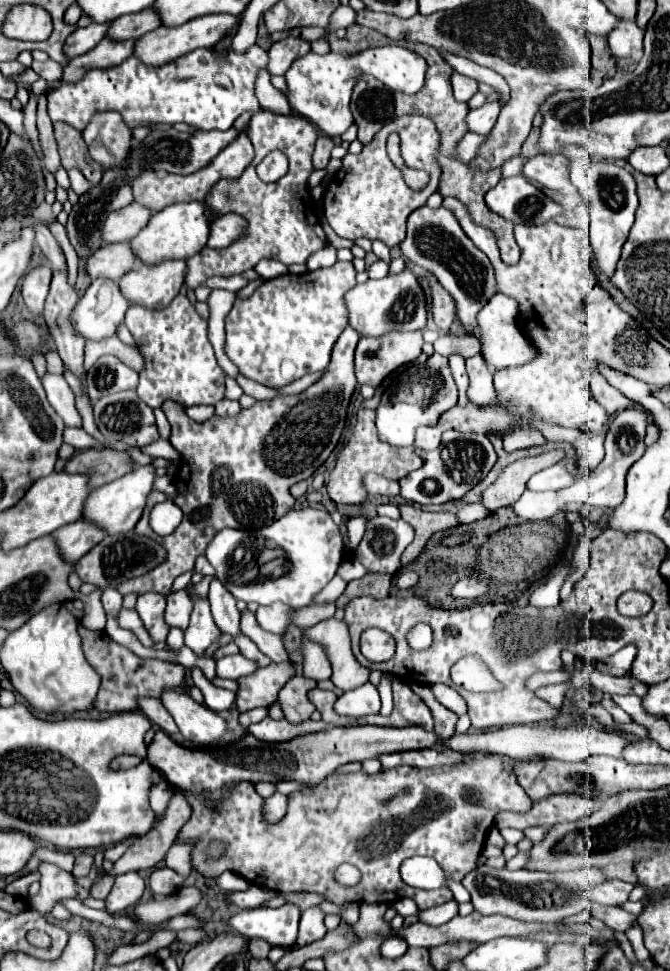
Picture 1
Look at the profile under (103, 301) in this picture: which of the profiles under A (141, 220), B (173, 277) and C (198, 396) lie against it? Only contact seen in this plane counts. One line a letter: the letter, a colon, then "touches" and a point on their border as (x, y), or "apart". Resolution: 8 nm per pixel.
A: apart
B: touches (122, 293)
C: touches (125, 312)

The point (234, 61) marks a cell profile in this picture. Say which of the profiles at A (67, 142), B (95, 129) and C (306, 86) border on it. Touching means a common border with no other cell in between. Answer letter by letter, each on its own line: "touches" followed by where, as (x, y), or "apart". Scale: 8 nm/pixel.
A: touches (69, 125)
B: touches (108, 110)
C: apart

